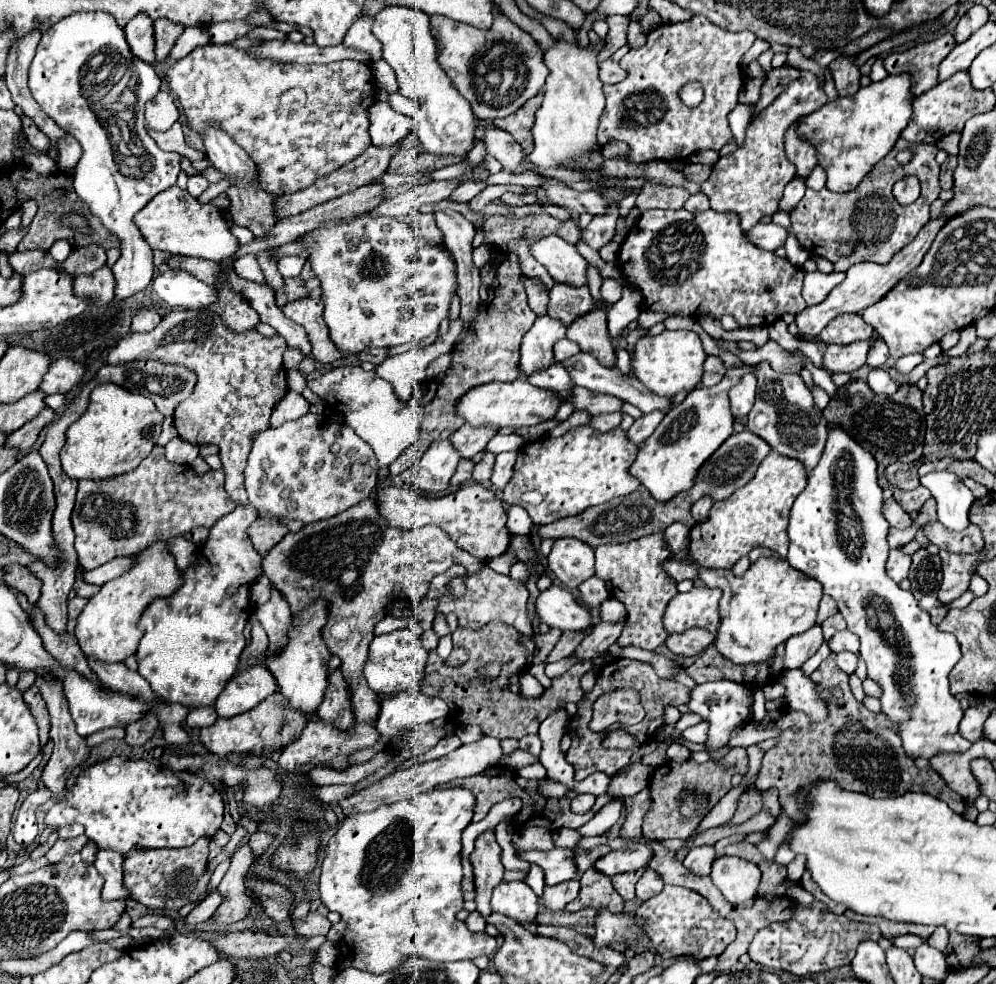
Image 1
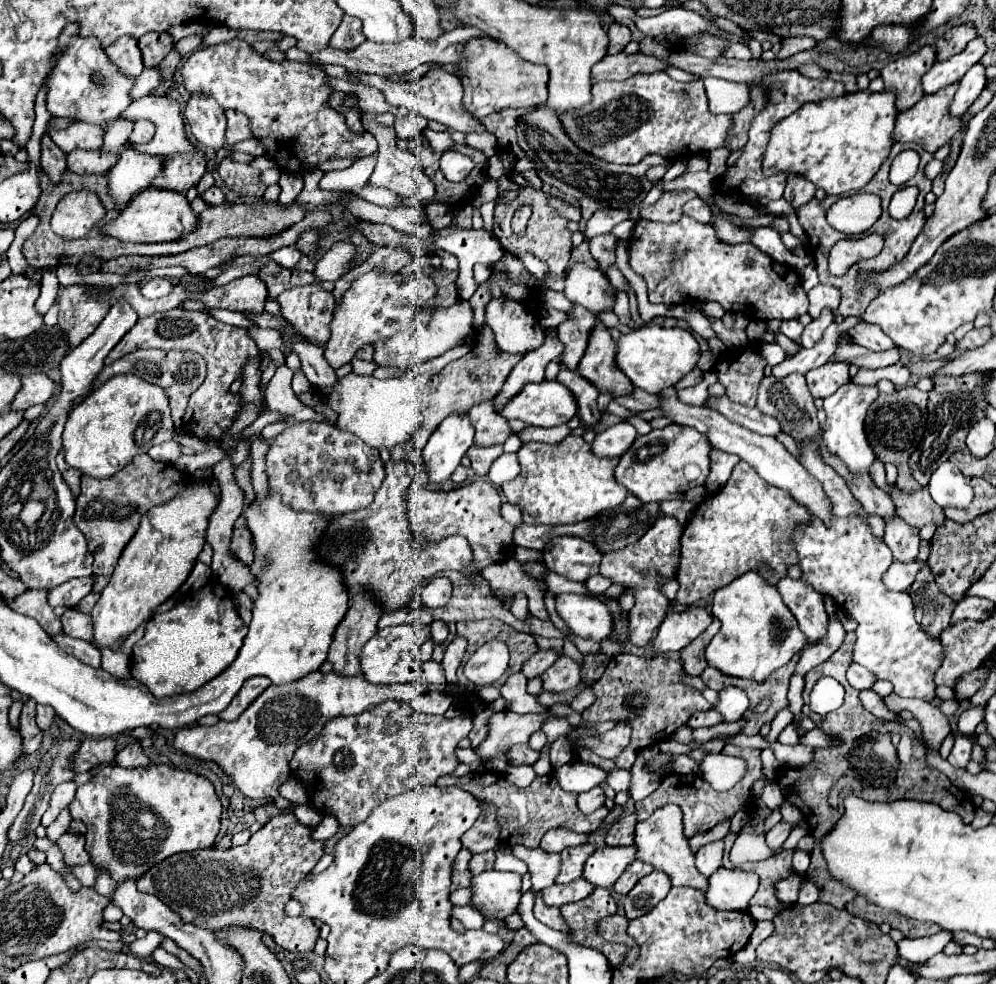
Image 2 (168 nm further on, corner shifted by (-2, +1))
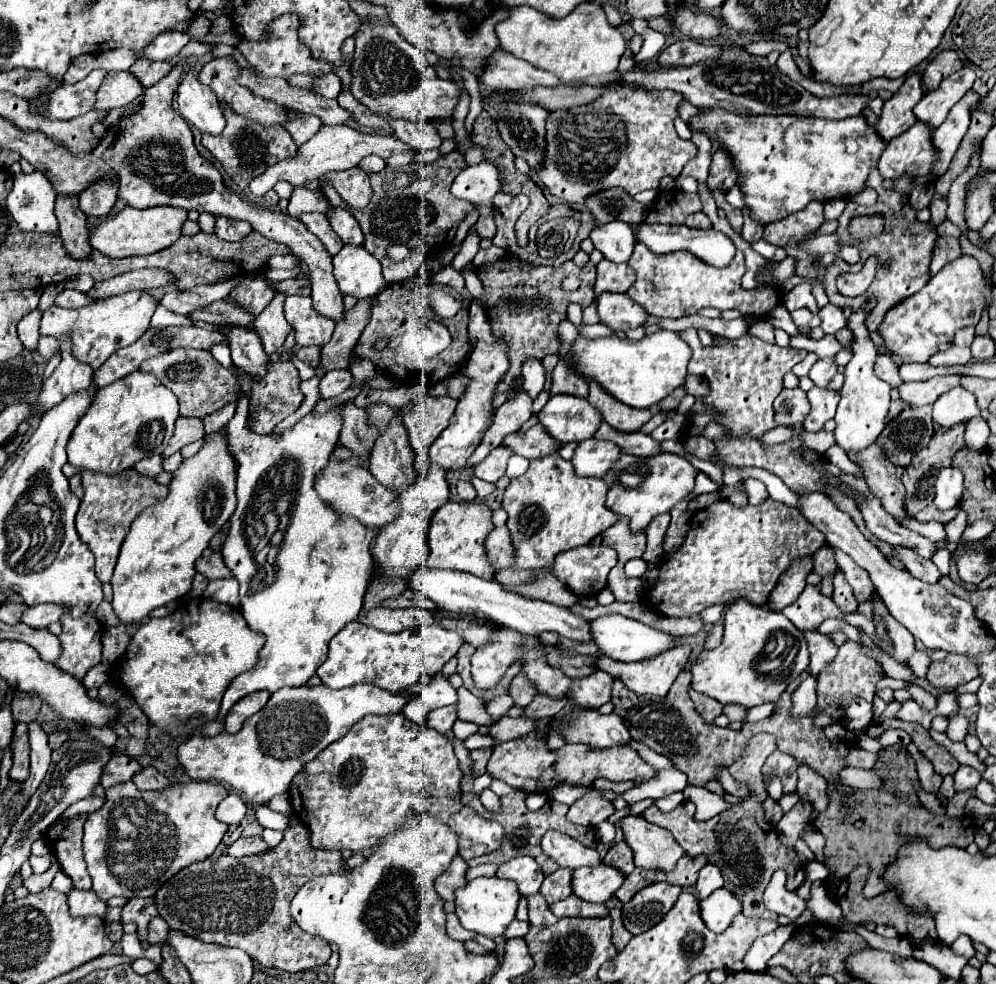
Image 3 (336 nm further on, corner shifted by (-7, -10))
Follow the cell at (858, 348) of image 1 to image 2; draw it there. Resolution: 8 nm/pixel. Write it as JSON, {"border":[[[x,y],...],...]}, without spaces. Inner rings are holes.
{"border":[[[835,363],[835,365],[821,365],[811,369],[807,375],[807,387],[813,399],[825,399],[835,393],[841,385],[849,379],[849,363]]]}

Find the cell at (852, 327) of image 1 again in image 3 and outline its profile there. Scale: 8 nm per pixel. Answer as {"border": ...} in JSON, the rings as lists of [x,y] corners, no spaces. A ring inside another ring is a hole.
{"border":[[[878,354],[876,364],[874,364],[876,376],[882,378],[884,382],[888,382],[892,388],[900,386],[900,376],[898,376],[898,366],[894,364],[894,360],[890,358],[890,354]]]}

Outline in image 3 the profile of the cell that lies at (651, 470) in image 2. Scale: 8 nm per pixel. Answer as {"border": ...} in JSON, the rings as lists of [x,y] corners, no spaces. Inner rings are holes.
{"border":[[[660,452],[648,458],[622,454],[612,470],[604,476],[610,486],[606,506],[620,516],[628,516],[632,532],[644,530],[656,514],[670,512],[672,506],[688,500],[694,490],[696,472],[698,470],[684,456],[672,452]]]}

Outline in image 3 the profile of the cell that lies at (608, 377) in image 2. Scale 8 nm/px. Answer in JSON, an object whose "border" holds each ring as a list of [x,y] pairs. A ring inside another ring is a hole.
{"border":[[[590,384],[588,402],[592,402],[596,410],[600,410],[600,414],[612,428],[622,432],[636,432],[644,422],[648,422],[654,416],[652,408],[632,408],[616,400],[614,396],[608,396],[608,392],[600,388],[600,384]]]}

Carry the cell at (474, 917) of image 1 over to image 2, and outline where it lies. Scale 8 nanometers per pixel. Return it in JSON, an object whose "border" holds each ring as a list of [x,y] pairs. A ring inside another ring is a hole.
{"border":[[[469,905],[453,907],[451,917],[459,919],[467,929],[481,929],[483,927],[483,917],[479,917],[479,913],[475,913],[475,909],[471,909]]]}

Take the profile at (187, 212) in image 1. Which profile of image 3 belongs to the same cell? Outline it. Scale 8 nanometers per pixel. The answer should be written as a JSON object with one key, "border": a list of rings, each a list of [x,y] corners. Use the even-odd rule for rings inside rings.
{"border":[[[126,206],[120,214],[110,218],[108,222],[102,222],[96,228],[96,232],[90,236],[90,244],[92,248],[100,250],[104,256],[110,258],[128,258],[160,252],[160,248],[168,248],[168,244],[174,244],[180,238],[186,218],[188,212],[184,212],[182,208],[156,206],[148,210],[136,210],[132,206]]]}

